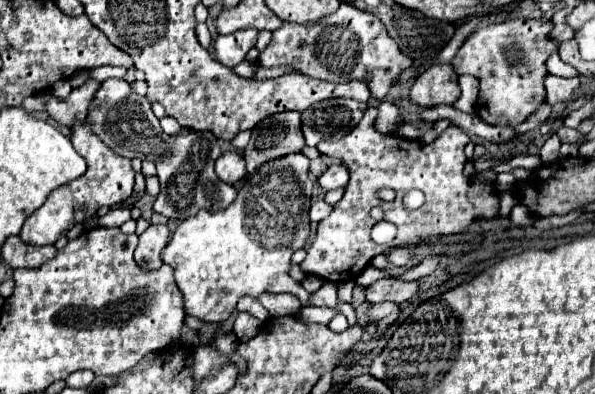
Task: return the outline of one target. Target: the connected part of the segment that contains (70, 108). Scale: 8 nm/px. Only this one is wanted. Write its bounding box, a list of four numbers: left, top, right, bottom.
[47,80,99,128]

